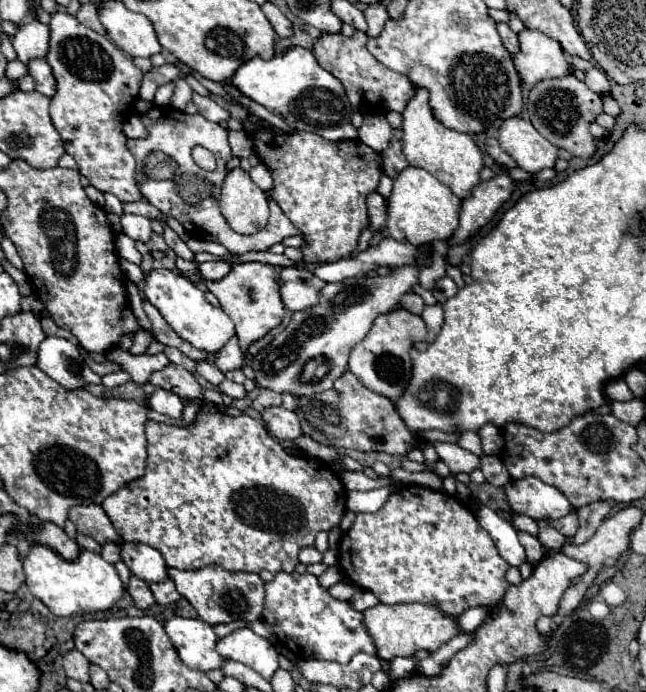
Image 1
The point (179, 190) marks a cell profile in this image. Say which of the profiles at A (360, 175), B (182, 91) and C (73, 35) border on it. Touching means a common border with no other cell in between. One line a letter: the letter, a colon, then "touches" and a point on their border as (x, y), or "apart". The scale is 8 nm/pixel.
A: touches (286, 215)
B: touches (176, 108)
C: touches (135, 169)

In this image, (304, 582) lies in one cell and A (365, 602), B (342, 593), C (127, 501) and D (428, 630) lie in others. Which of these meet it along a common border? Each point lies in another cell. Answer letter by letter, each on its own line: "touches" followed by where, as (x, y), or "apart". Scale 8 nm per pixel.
A: touches (353, 607)
B: touches (335, 597)
C: touches (284, 571)
D: touches (368, 634)

